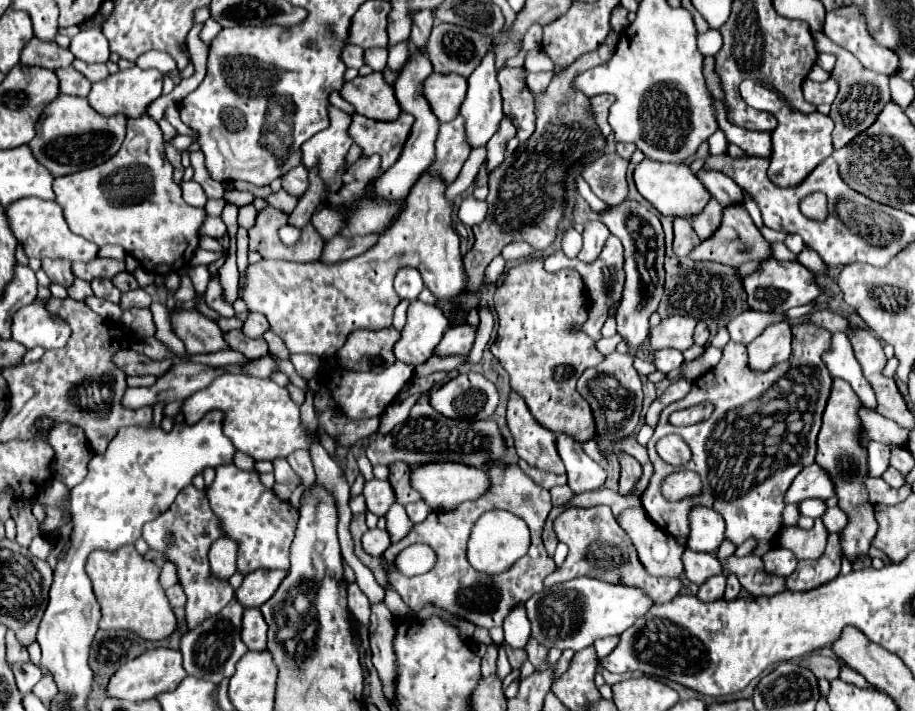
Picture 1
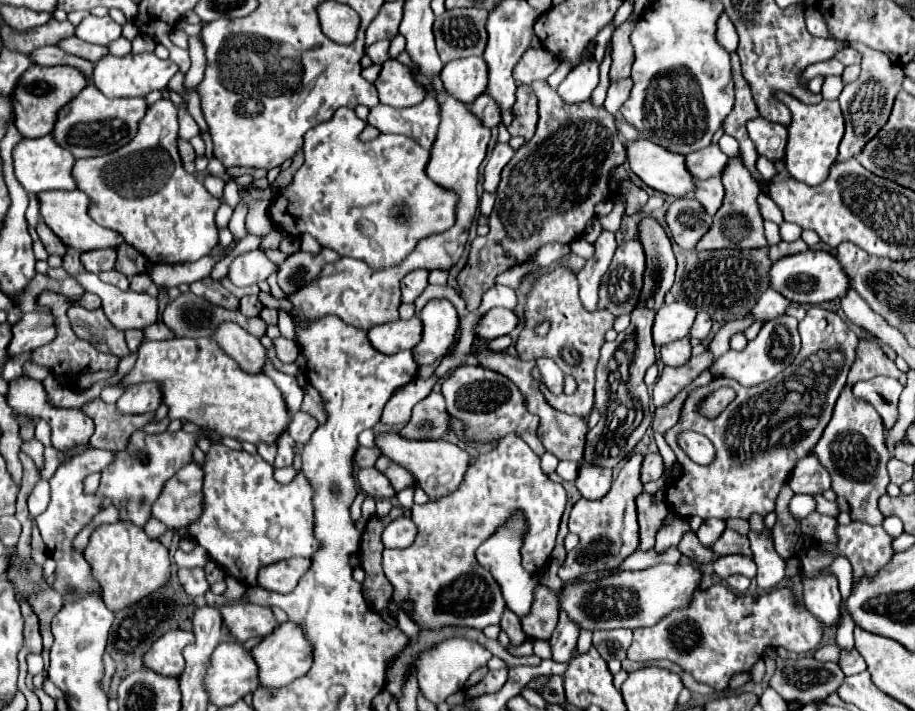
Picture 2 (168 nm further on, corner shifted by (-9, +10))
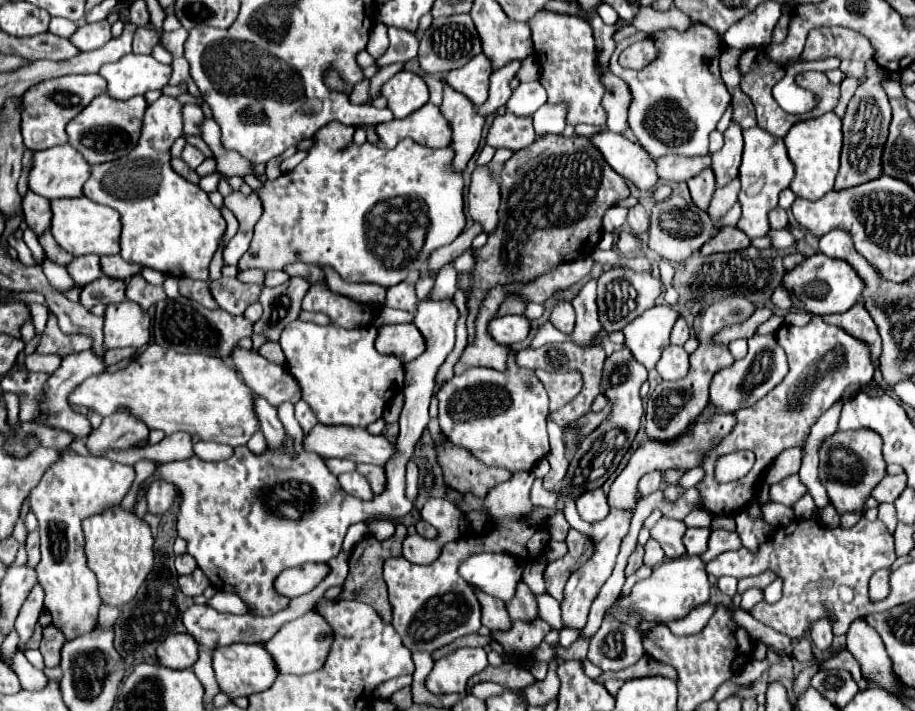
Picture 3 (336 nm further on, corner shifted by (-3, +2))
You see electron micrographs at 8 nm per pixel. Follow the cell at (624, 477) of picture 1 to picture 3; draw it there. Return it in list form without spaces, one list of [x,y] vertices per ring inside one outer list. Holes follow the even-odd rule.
[[[649,472],[649,474],[645,474],[645,476],[639,480],[639,492],[641,492],[643,496],[657,492],[657,490],[659,490],[659,484],[661,484],[661,478],[663,478],[661,472]]]

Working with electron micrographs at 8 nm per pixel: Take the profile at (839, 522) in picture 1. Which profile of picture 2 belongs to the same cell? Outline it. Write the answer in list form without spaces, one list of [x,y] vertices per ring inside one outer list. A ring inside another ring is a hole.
[[[817,494],[815,498],[817,498],[817,512],[827,514],[827,516],[833,516],[833,518],[839,516],[839,506],[837,506],[837,502],[829,502],[829,500],[825,500],[821,494]]]

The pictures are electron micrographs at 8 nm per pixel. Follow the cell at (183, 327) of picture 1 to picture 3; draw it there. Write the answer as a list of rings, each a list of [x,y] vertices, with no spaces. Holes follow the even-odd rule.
[[[235,346],[231,354],[231,362],[241,374],[243,382],[255,394],[271,402],[275,408],[281,406],[283,402],[295,404],[301,400],[297,380],[283,366],[265,360],[261,354]]]

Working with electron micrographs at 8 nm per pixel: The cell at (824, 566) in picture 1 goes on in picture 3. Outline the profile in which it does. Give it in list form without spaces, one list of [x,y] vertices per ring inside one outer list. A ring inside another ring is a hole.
[[[819,620],[819,622],[811,628],[811,640],[813,640],[813,646],[819,648],[821,652],[825,652],[825,650],[831,648],[833,634],[831,634],[831,626],[827,624],[827,620]]]

